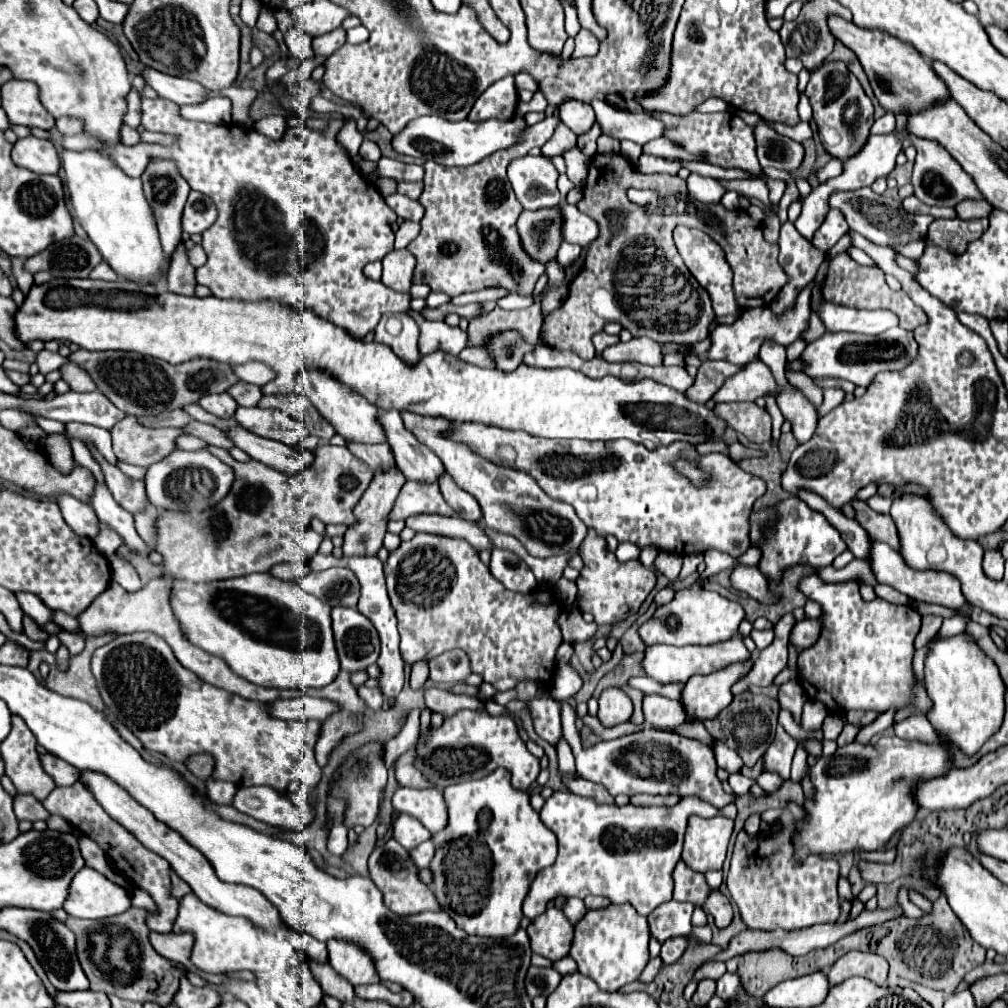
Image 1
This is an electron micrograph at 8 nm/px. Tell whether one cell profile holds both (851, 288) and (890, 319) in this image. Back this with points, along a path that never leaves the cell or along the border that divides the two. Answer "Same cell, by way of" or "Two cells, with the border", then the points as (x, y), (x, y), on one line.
Two cells, with the border (823, 289), (823, 298), (825, 298), (828, 302), (844, 305), (845, 307), (854, 307), (855, 309), (890, 309), (899, 316), (900, 326)

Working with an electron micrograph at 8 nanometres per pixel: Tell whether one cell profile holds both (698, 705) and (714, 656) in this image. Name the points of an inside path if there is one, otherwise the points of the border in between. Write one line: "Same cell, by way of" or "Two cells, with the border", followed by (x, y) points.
Two cells, with the border (684, 681), (698, 674), (708, 675), (713, 671), (718, 671), (720, 668), (731, 665), (731, 663), (746, 661), (750, 659), (751, 655)

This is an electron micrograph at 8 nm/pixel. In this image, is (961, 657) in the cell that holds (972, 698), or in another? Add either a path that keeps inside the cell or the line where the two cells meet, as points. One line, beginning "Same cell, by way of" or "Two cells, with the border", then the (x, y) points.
Same cell, by way of (964, 678)

